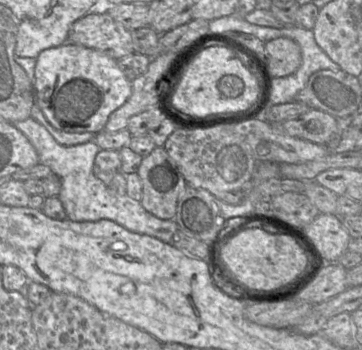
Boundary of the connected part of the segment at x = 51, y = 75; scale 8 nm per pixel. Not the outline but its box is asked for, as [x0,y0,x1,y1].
[34,42,132,134]

